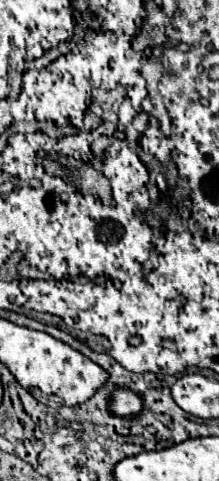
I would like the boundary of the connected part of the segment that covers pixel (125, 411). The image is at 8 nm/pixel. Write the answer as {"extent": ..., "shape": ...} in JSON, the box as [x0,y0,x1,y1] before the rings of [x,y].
{"extent":[110,389,144,417],"shape":[[[116,389],[116,391],[112,393],[110,411],[112,411],[112,413],[116,413],[118,417],[136,415],[136,413],[140,413],[140,411],[142,411],[142,407],[144,407],[142,399],[140,399],[136,393],[128,391],[128,389]]]}

